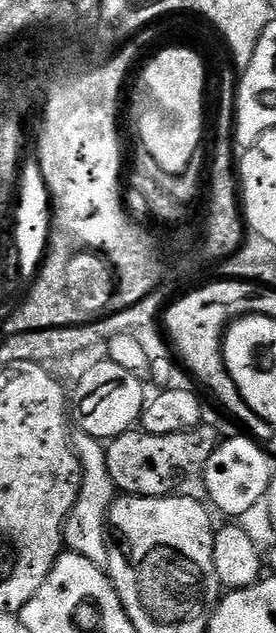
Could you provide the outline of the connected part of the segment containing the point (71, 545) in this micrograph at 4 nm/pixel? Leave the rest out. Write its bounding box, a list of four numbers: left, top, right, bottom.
[64,431,116,567]

